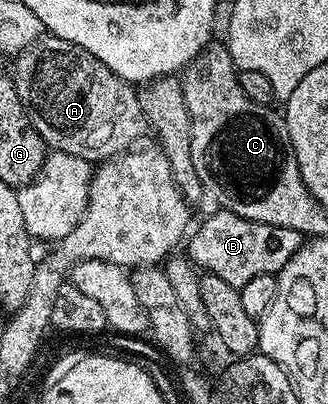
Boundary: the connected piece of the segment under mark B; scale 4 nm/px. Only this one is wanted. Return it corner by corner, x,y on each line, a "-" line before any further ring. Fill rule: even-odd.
216,210
200,224
196,233
191,233
187,241
186,255
197,269
205,273
223,278
230,286
241,288
250,282
250,278
258,278
258,274
276,276
294,258
300,249
302,237
298,230
290,230
286,226
270,226
266,222
250,222
250,218
242,218
233,212

